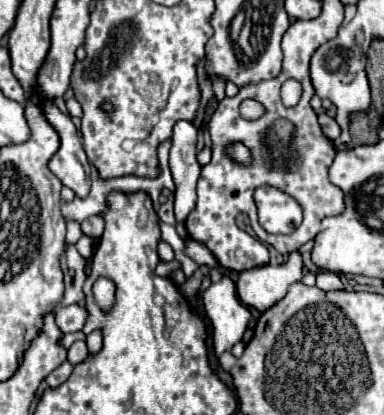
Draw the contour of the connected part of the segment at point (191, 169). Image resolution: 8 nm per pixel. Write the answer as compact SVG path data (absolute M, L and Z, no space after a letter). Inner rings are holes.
M177 121L173 127L173 145L169 153L169 167L175 181L175 219L183 223L195 207L195 185L199 179L199 163L195 159L197 127L191 121Z

